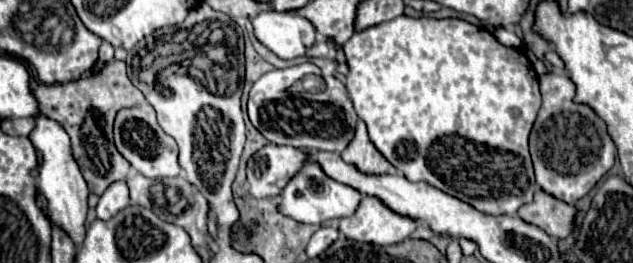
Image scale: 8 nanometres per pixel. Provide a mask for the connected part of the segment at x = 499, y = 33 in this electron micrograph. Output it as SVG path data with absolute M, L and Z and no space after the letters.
M499 28L499 30L495 30L495 38L497 38L503 46L511 46L511 48L519 48L519 46L521 46L521 38L519 38L513 30Z

